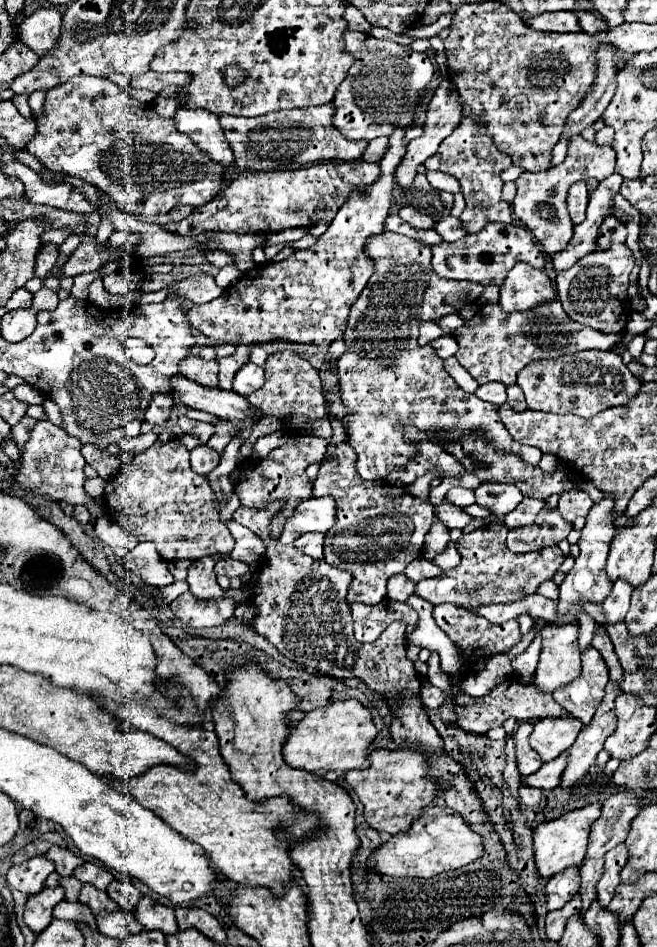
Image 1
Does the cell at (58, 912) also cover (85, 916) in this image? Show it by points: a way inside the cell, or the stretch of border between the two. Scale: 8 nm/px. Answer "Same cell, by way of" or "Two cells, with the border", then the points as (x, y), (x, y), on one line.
Same cell, by way of (72, 912)

